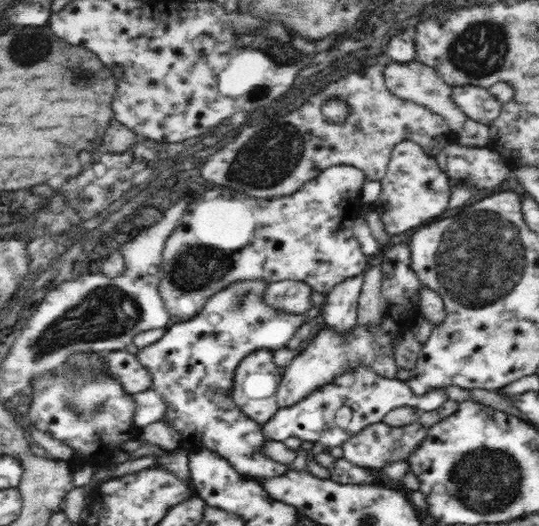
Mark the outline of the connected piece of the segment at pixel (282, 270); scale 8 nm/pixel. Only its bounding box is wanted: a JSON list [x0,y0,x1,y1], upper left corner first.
[158,164,368,320]

